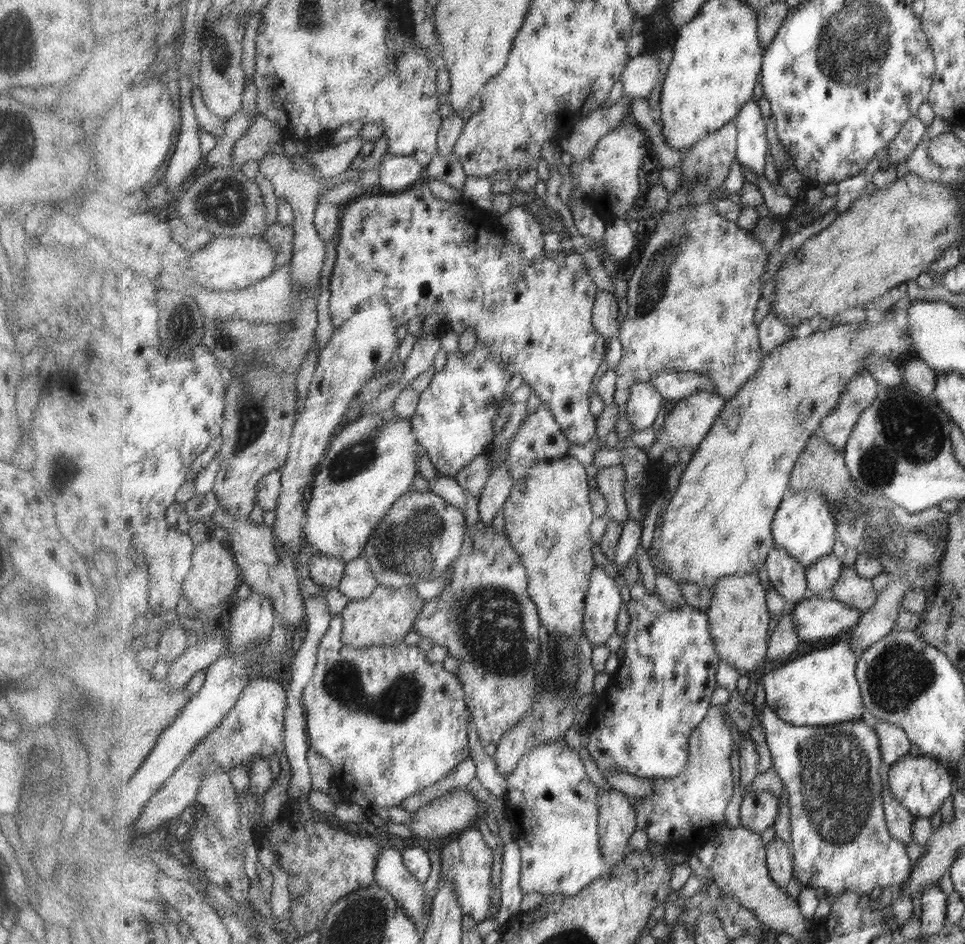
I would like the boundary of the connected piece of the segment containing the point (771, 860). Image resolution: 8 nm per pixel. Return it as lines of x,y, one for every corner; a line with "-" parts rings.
775,837
769,842
766,848
766,861
770,867
771,879
779,884
783,889
793,880
794,872
794,854
791,844
787,844
779,837

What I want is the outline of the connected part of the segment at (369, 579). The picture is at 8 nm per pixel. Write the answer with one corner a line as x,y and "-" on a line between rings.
365,556
353,559
346,564
340,591
351,601
369,598
380,585

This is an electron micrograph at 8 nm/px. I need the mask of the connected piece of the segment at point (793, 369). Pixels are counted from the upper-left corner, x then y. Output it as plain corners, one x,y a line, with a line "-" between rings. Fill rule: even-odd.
907,310
891,318
873,313
872,318
861,325
829,316
826,323
814,325
811,335
800,339
791,332
781,345
765,355
758,374
735,398
726,402
710,434
696,448
685,468
666,506
666,513
662,514
661,524
654,530
648,550
653,568
665,572
678,583
690,582
709,588
713,588
720,578
737,573
756,575
763,569
771,549
775,547
775,515
791,490
792,474
807,443
816,435
829,413
835,412
850,381
866,369
866,358
870,354
879,353
894,363
916,356
908,320
-
735,415
738,423
731,432
727,430
727,422

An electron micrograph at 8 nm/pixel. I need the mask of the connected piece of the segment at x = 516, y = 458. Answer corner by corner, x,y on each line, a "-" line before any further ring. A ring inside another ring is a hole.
541,402
541,405
533,414
527,415
514,434
515,437
511,439
509,445
502,448
491,446
484,455
491,470
495,468
493,462
501,462
503,466
507,466
511,470
511,476
515,478
516,482
521,478
527,478
527,474
539,462
557,460
557,458
563,458
570,454
570,440
563,433
563,428
559,425
558,420
555,419
554,412
551,411
547,403
-
503,456
505,456
505,459
503,459

